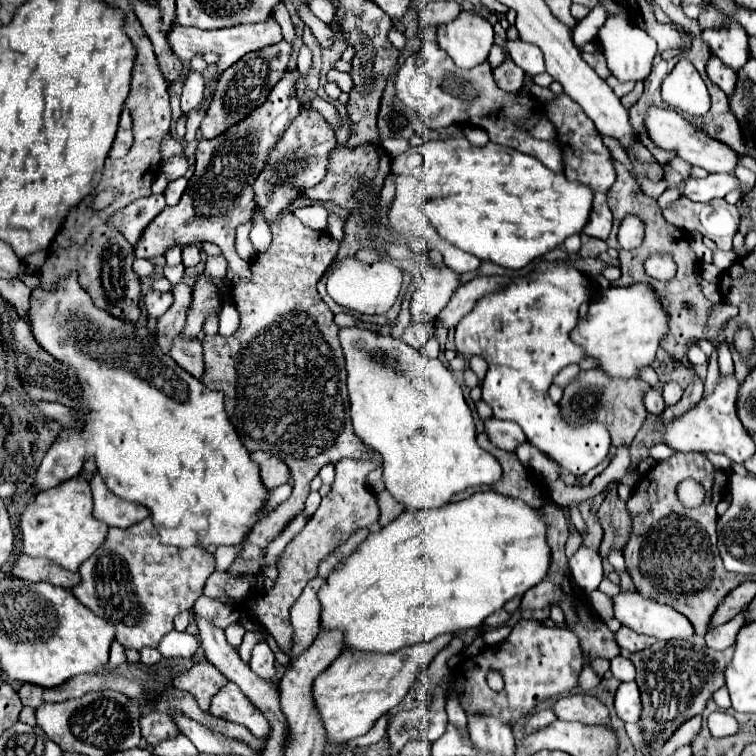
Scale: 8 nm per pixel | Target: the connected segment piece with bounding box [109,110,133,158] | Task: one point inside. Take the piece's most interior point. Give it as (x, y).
(123, 142)

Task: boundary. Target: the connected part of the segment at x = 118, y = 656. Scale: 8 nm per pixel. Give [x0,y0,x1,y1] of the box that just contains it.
[109,640,125,666]

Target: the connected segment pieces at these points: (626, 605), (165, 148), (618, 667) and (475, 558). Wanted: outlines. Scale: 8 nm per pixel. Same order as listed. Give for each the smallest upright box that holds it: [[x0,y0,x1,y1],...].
[[613,590,695,640],[161,134,183,166],[611,656,635,682],[317,490,551,652]]

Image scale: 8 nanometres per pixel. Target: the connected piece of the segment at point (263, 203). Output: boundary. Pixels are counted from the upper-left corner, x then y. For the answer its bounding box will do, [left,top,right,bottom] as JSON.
[253,108,337,224]

